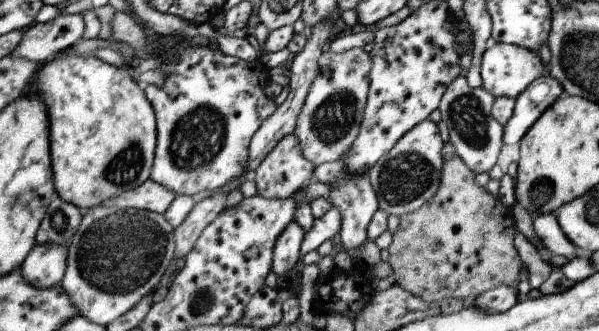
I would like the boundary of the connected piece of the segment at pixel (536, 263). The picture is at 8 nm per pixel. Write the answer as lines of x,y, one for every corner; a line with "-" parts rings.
517,230
513,235
513,245
521,260
523,269
527,272
527,281
531,290
538,290
539,285
549,277
551,264
541,259
537,249
529,243

